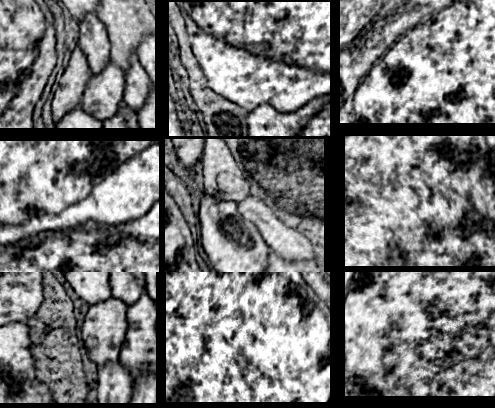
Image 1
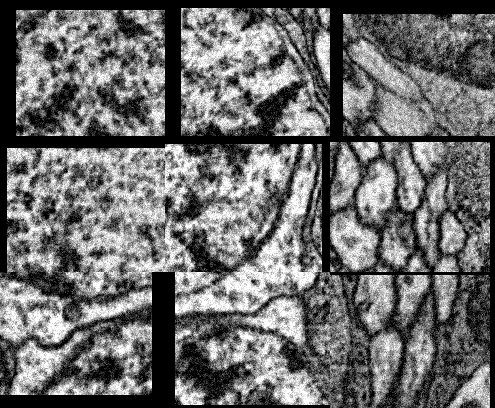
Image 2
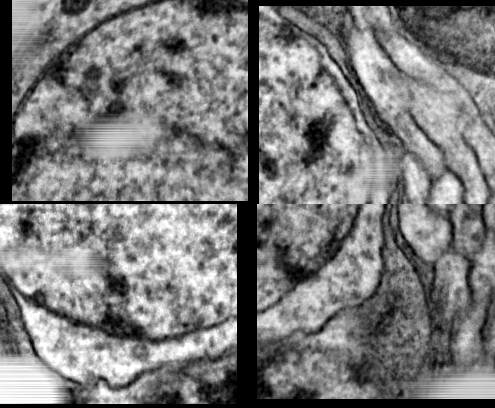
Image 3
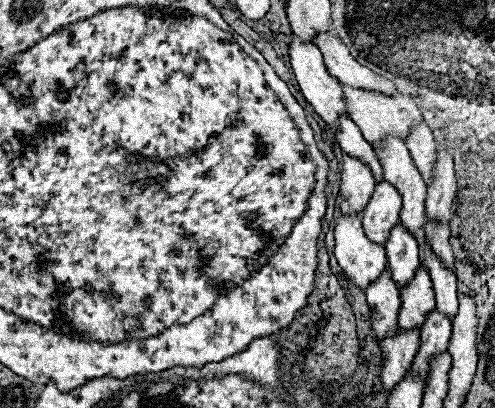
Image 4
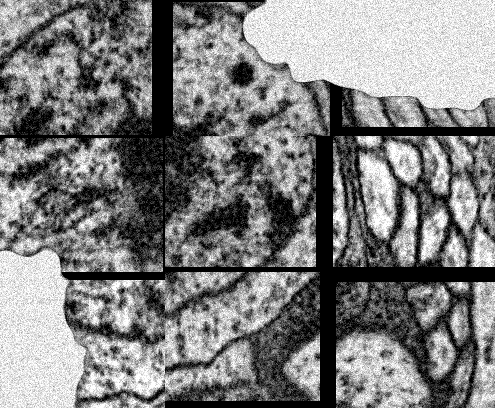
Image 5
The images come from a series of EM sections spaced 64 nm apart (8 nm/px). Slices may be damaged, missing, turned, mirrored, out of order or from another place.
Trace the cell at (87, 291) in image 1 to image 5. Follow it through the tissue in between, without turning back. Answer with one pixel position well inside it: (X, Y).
(381, 194)

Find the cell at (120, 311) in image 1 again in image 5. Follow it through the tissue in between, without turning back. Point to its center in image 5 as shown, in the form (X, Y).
(404, 243)

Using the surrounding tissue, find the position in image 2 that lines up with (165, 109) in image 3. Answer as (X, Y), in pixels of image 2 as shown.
(117, 92)

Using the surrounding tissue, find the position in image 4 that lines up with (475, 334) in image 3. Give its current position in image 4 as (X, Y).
(402, 373)

